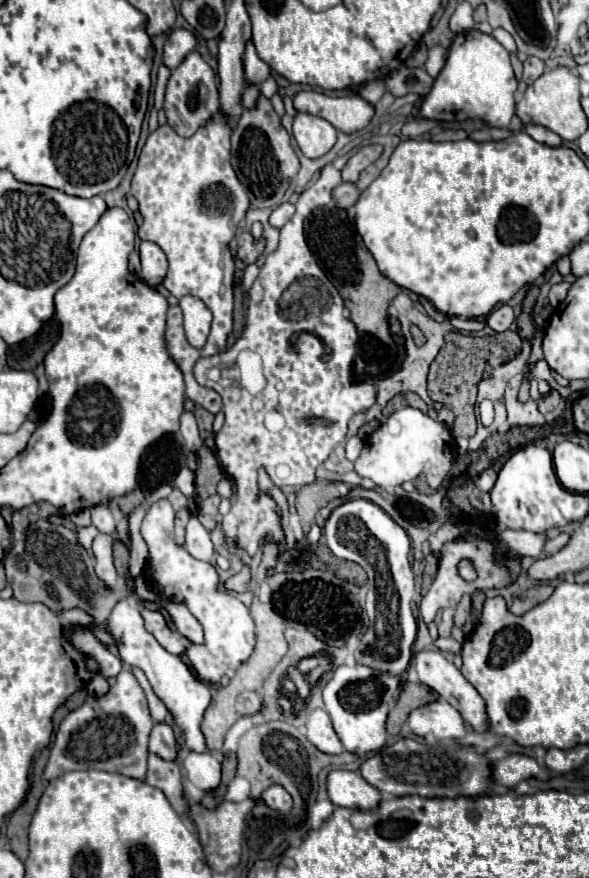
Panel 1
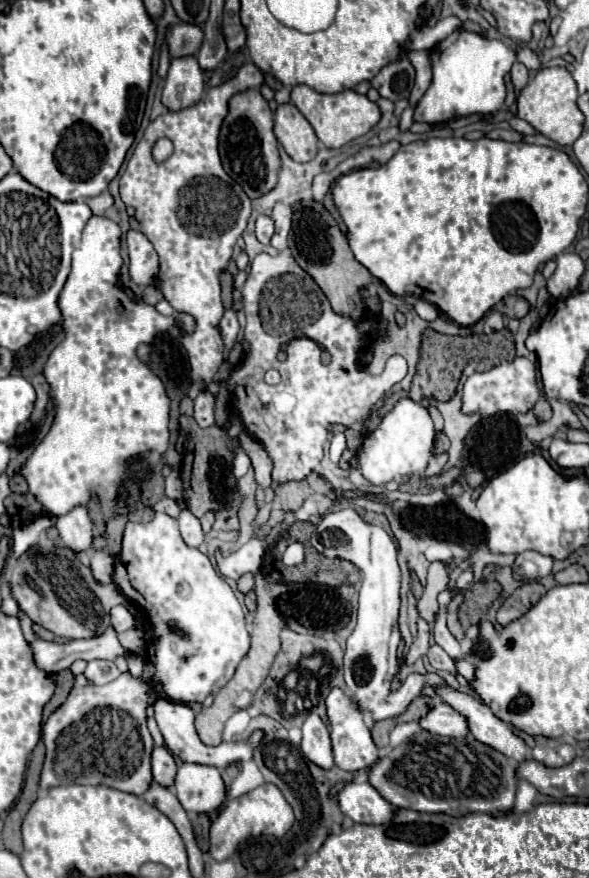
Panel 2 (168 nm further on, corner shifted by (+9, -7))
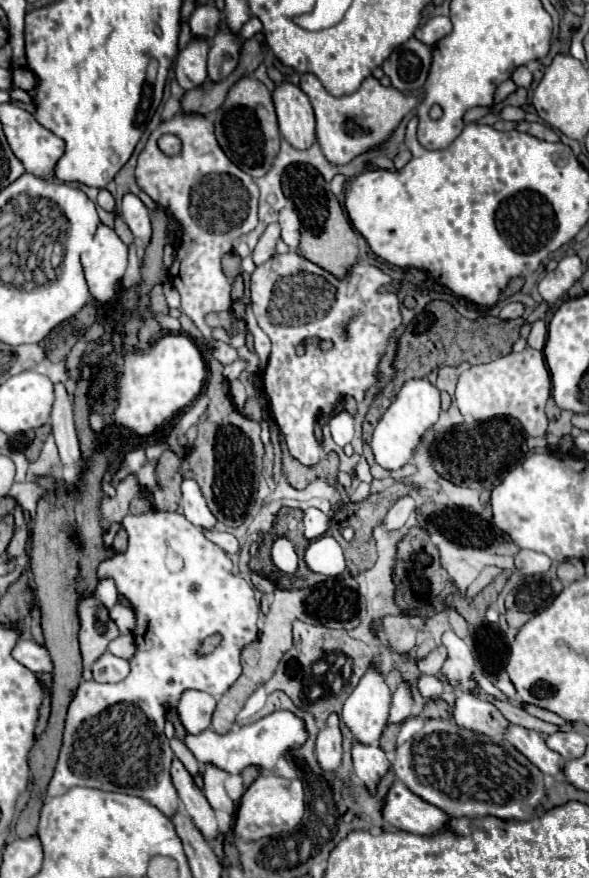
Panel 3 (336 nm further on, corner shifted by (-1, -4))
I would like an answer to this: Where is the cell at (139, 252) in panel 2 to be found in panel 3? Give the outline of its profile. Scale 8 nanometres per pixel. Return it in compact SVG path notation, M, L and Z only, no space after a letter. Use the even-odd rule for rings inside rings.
M125 195L123 203L121 203L121 215L123 215L125 223L129 225L129 229L133 231L135 239L143 247L147 247L153 229L151 229L151 221L149 221L149 211L141 203L141 199L135 195Z

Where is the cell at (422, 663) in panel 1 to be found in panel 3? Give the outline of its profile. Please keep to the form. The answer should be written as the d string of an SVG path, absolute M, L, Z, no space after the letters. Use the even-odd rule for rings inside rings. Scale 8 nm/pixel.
M511 723L505 729L505 741L509 741L519 753L523 753L543 773L555 775L561 771L561 765L563 765L561 755L551 751L537 731L531 731L531 729L525 729L521 725Z

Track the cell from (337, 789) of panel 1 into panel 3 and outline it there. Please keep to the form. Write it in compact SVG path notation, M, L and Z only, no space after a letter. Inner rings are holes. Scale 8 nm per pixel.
M393 781L387 791L381 815L395 829L403 829L417 835L429 835L439 831L449 817L431 803L425 803L417 795L413 795L401 781Z

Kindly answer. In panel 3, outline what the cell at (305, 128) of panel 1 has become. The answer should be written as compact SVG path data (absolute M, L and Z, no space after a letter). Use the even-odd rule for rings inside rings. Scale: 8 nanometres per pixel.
M281 83L273 91L279 131L295 149L309 149L315 137L315 115L309 97L293 83Z

